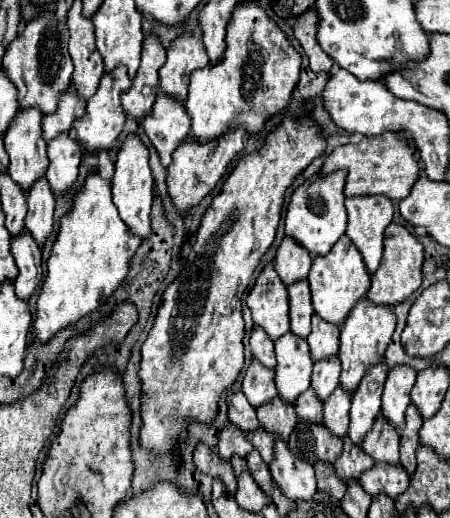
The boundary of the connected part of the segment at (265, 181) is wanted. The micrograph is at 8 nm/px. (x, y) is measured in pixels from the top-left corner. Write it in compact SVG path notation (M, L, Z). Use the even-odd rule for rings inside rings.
M285 118L265 140L265 146L249 156L243 156L235 170L223 184L221 194L217 194L207 208L201 226L197 230L195 242L187 256L187 264L175 282L163 292L161 306L157 310L153 328L141 346L141 368L139 378L143 384L141 394L141 430L139 446L157 456L177 452L179 440L185 436L191 422L213 424L221 394L233 386L239 372L243 370L243 318L241 300L253 278L253 272L261 256L269 250L275 240L275 232L281 218L285 190L293 180L325 152L325 138L319 126L309 118Z

